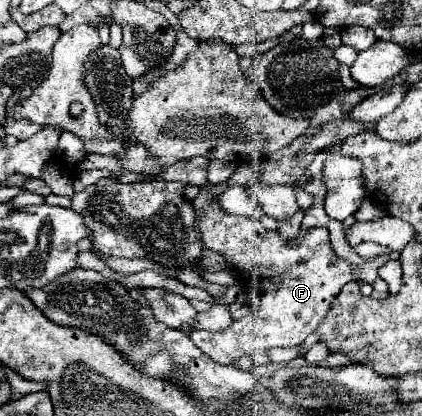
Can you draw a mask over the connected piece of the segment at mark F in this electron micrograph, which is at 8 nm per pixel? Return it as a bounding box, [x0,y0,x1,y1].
[190,201,390,365]

